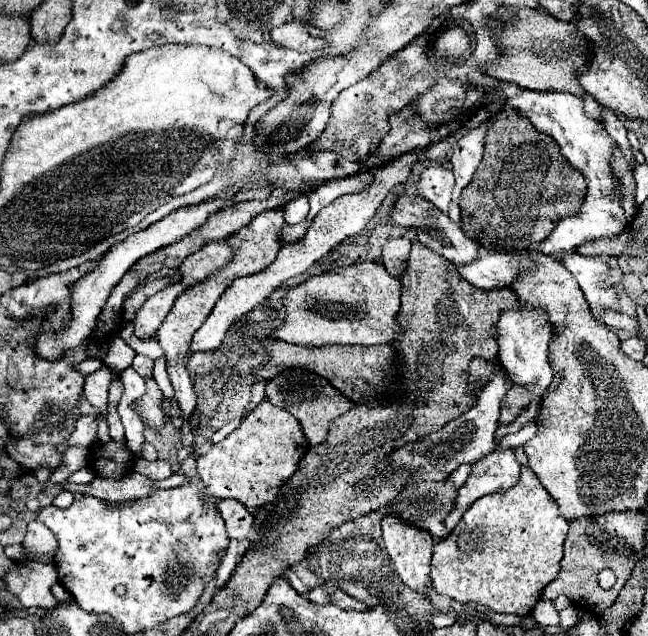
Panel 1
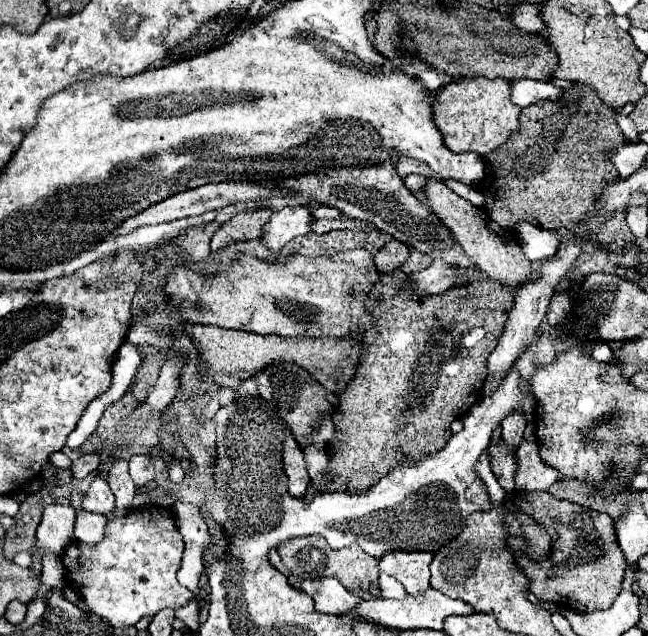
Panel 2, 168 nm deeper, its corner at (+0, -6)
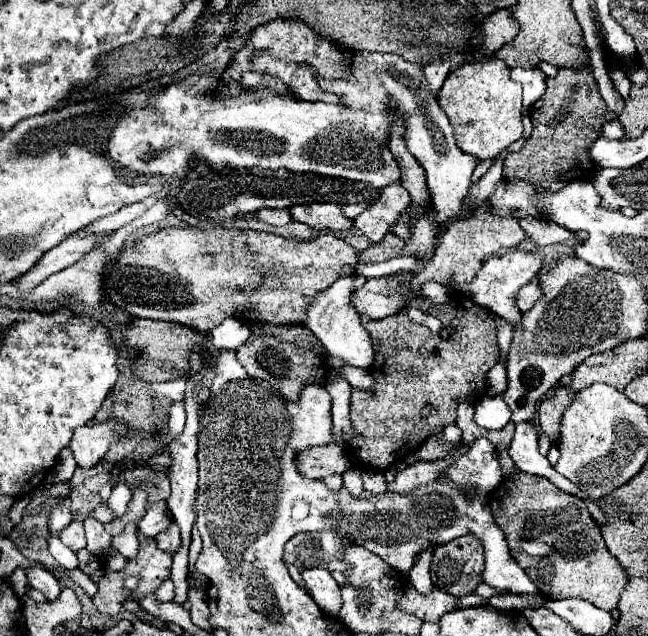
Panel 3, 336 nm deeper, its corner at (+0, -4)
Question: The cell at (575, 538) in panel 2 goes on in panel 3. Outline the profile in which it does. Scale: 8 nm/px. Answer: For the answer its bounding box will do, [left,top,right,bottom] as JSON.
[488,473,628,611]

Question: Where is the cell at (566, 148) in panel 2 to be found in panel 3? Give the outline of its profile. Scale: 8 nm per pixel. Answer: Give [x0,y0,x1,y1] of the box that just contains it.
[504,69,608,193]

